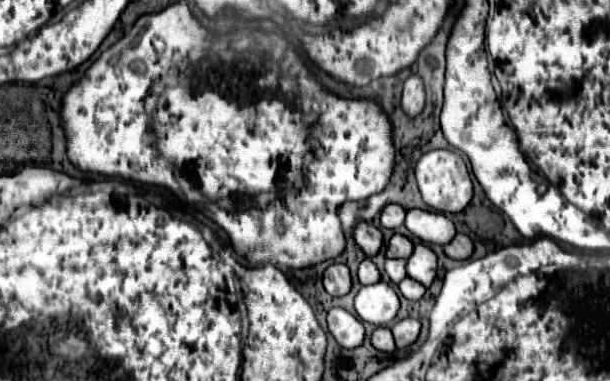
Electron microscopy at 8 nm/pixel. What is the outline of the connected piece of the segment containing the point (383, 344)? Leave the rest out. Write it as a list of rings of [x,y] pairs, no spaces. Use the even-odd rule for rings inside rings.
[[[377,327],[377,329],[373,331],[371,343],[373,343],[373,347],[379,349],[379,351],[387,351],[387,353],[395,351],[395,341],[393,341],[393,335],[391,335],[389,327]]]

